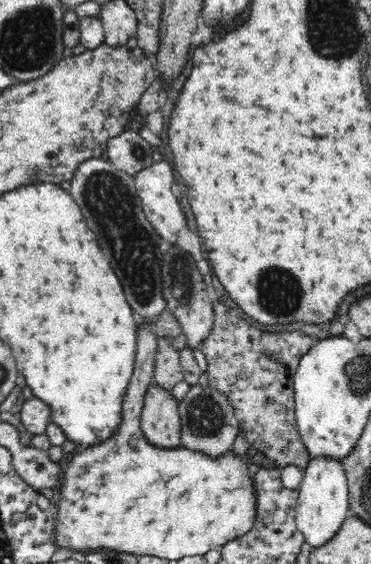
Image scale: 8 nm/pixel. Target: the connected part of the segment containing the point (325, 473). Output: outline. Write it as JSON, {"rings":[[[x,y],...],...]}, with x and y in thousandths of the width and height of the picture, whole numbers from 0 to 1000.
{"rings":[[[898,809],[841,810],[814,833],[814,855],[803,869],[801,936],[838,968],[871,966],[908,940],[919,938],[941,902],[941,858],[935,858],[925,819],[914,814],[903,816]]]}

